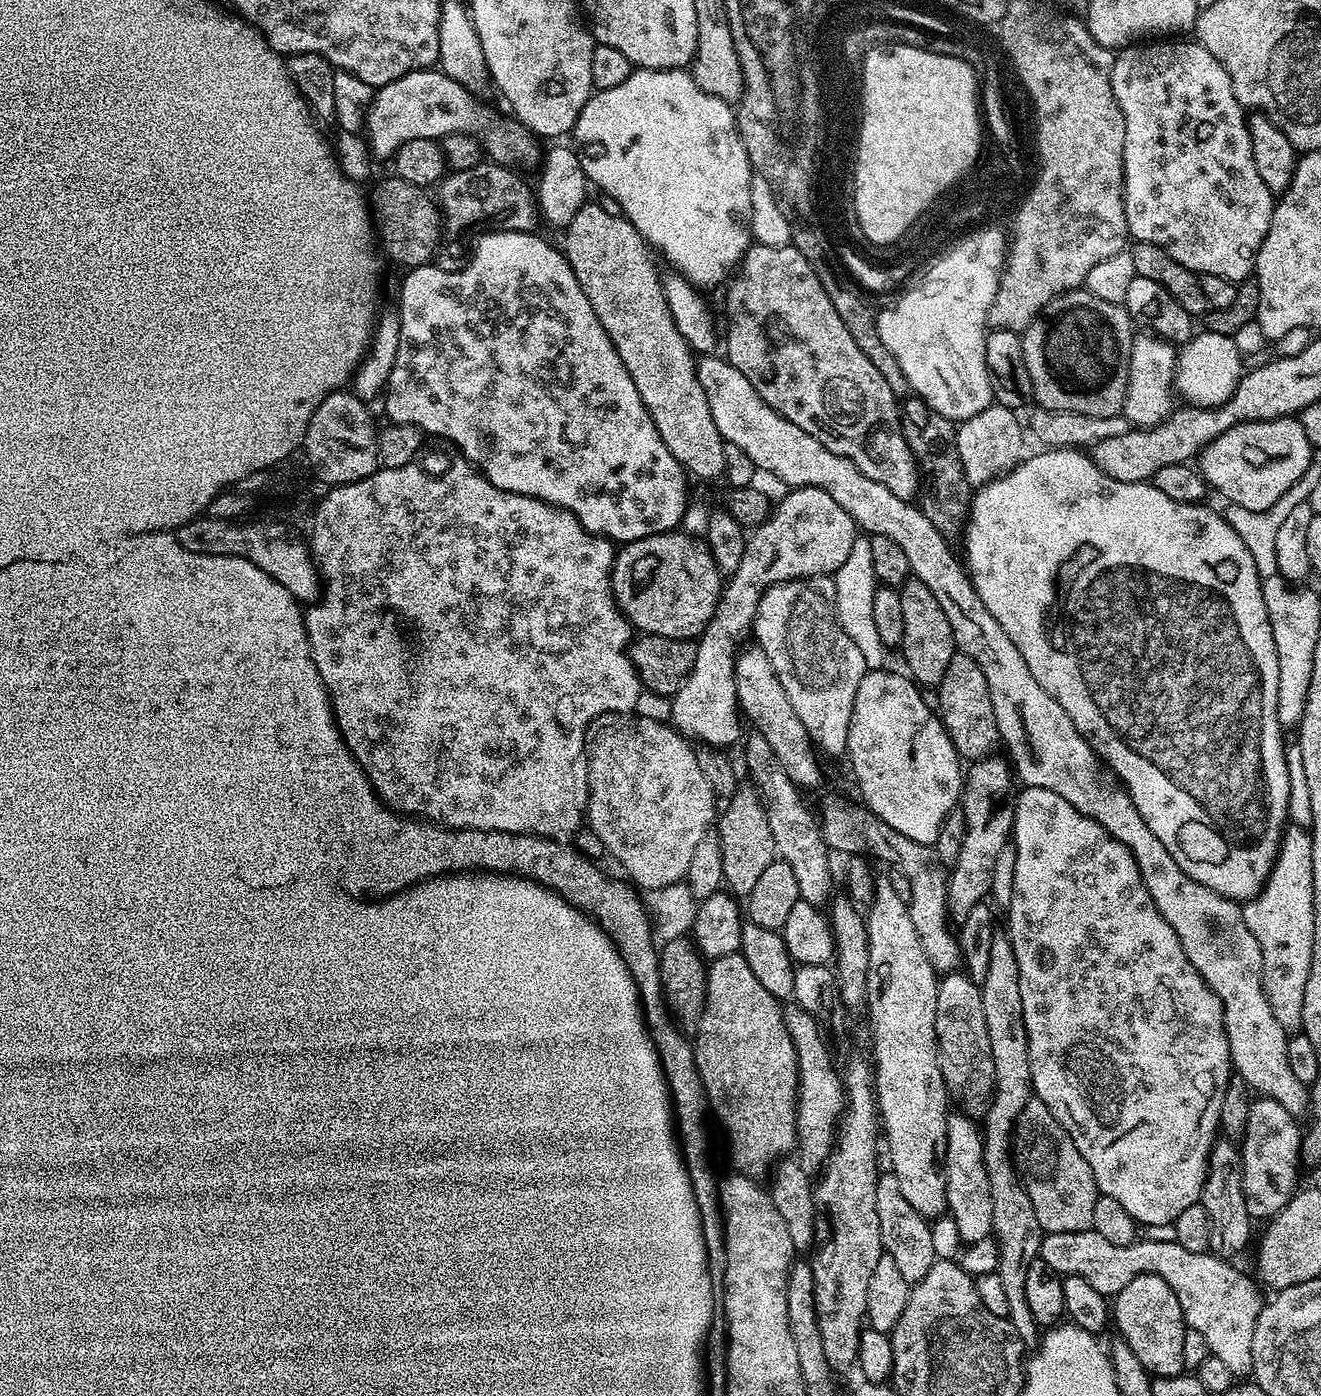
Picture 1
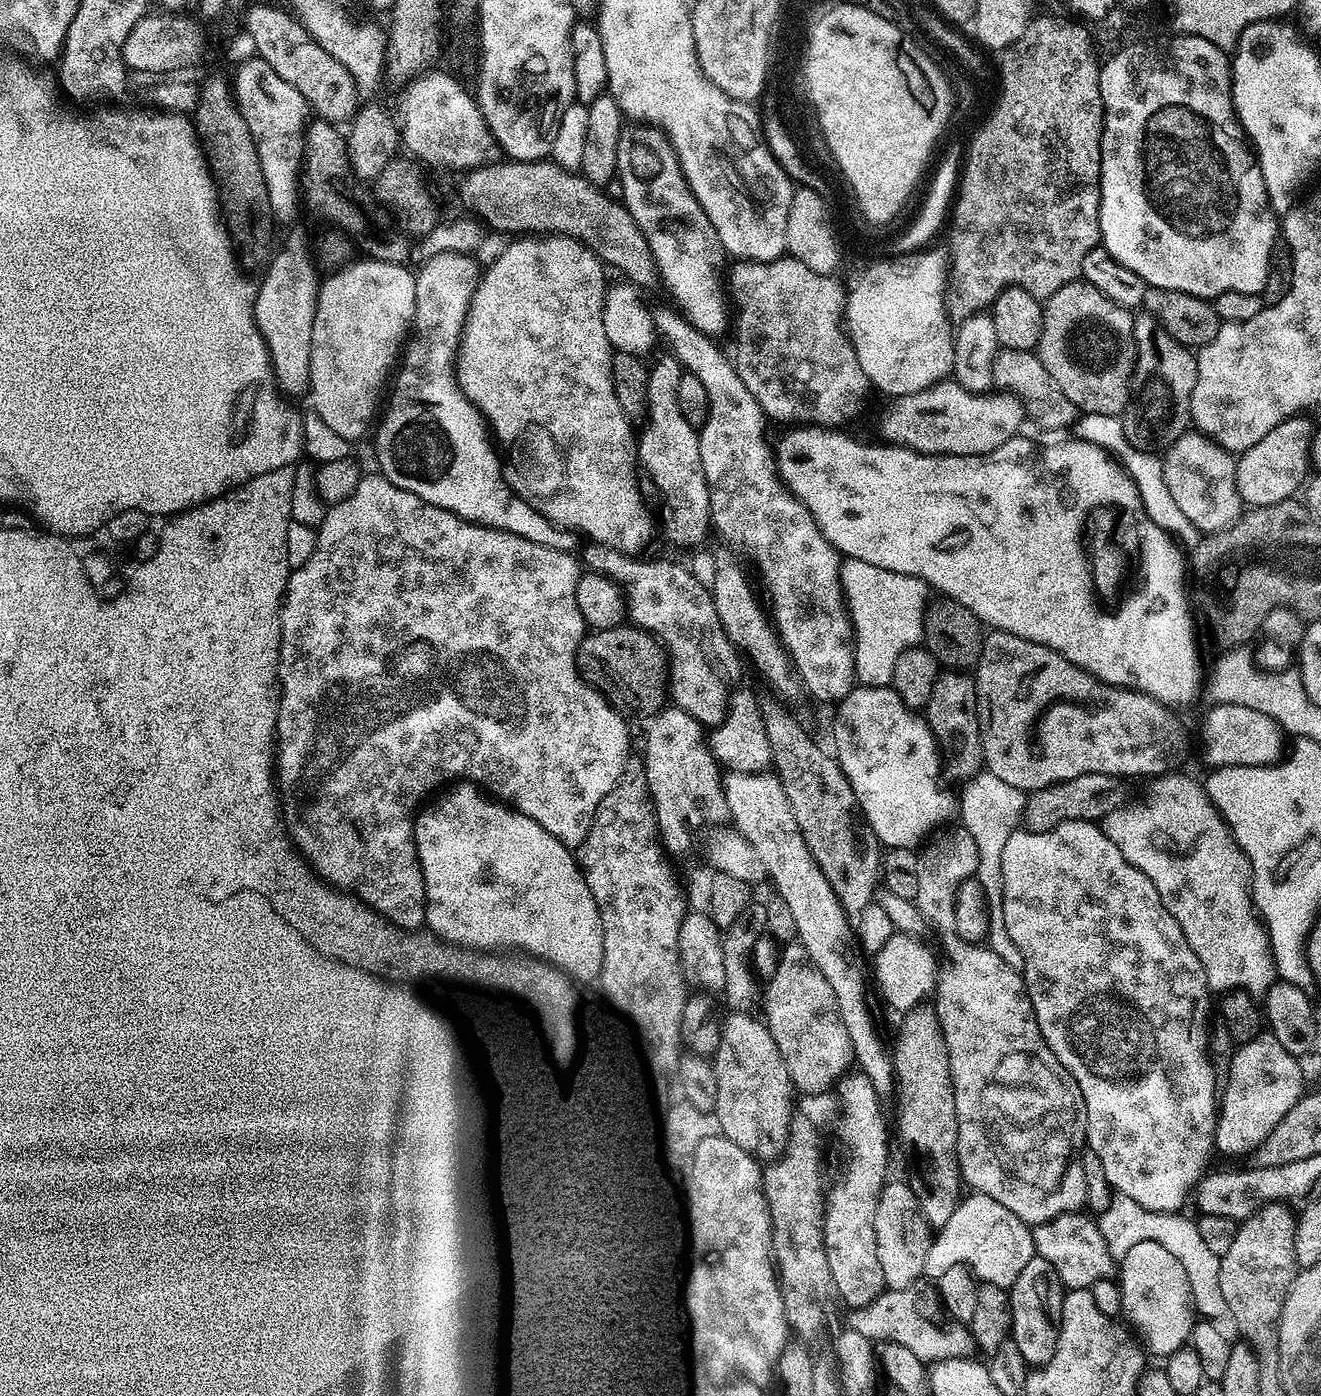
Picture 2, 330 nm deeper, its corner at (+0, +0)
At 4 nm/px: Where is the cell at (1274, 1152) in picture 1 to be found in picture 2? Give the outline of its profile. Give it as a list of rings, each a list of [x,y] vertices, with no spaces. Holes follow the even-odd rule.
[[[1253,1042],[1247,1044],[1229,1059],[1226,1078],[1224,1079],[1224,1090],[1222,1098],[1218,1102],[1215,1111],[1211,1113],[1212,1136],[1210,1132],[1210,1148],[1216,1151],[1218,1159],[1224,1166],[1244,1166],[1249,1163],[1248,1159],[1256,1151],[1265,1147],[1272,1127],[1276,1125],[1276,1120],[1290,1106],[1290,1102],[1298,1095],[1296,1089],[1296,1072],[1292,1069],[1293,1061],[1282,1050],[1275,1048],[1273,1044],[1267,1042]]]

